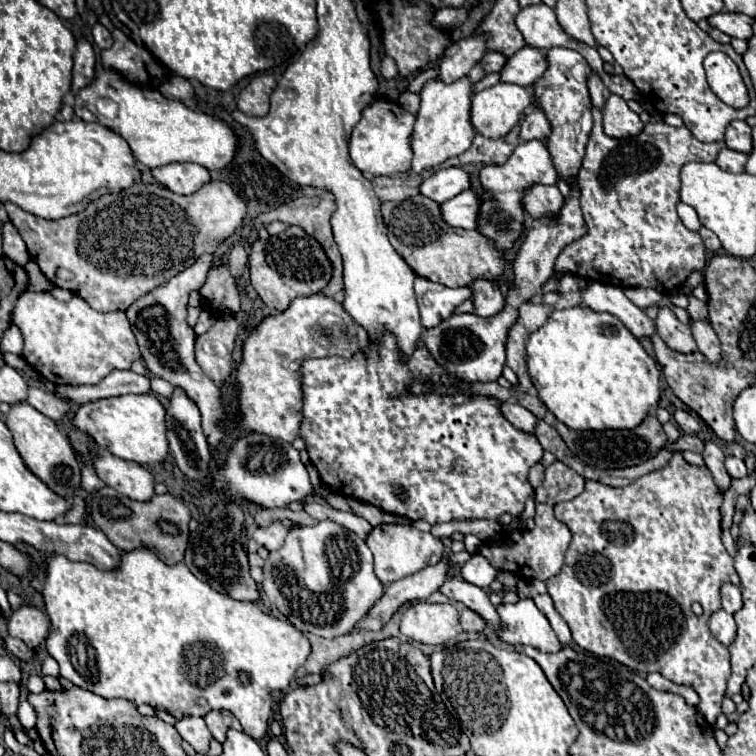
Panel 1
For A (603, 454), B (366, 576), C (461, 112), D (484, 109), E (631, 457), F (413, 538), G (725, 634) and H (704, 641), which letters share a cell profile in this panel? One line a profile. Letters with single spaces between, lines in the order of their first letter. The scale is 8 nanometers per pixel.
A E
B
C
D
F
G
H

